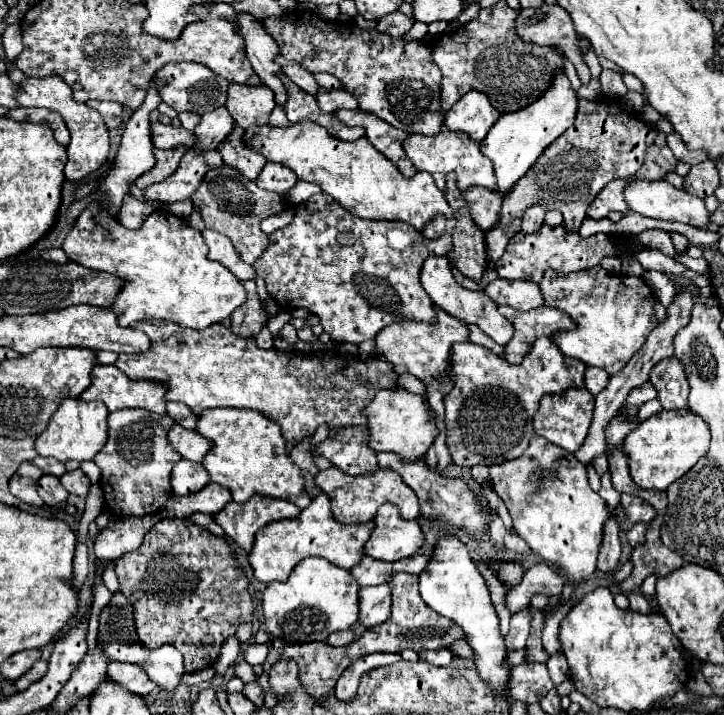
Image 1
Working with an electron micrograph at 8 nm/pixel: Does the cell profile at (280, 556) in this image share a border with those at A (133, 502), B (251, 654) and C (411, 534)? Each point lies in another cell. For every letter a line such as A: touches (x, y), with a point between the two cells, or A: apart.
A: apart
B: apart
C: touches (369, 537)

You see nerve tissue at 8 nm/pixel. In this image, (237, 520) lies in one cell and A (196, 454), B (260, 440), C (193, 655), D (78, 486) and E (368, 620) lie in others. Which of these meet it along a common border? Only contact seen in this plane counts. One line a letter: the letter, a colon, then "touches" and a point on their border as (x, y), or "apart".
A: apart
B: touches (262, 495)
C: touches (231, 541)
D: apart
E: apart

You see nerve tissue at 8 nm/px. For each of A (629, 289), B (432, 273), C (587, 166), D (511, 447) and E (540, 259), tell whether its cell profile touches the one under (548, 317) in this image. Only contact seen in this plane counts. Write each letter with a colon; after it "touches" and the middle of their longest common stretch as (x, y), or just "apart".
A: touches (563, 312)
B: touches (507, 320)
C: apart
D: touches (527, 351)
E: apart

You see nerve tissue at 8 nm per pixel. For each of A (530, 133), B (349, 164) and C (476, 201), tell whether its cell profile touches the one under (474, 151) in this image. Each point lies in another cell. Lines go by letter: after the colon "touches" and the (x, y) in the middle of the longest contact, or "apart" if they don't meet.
A: touches (492, 165)
B: touches (433, 180)
C: touches (481, 186)

